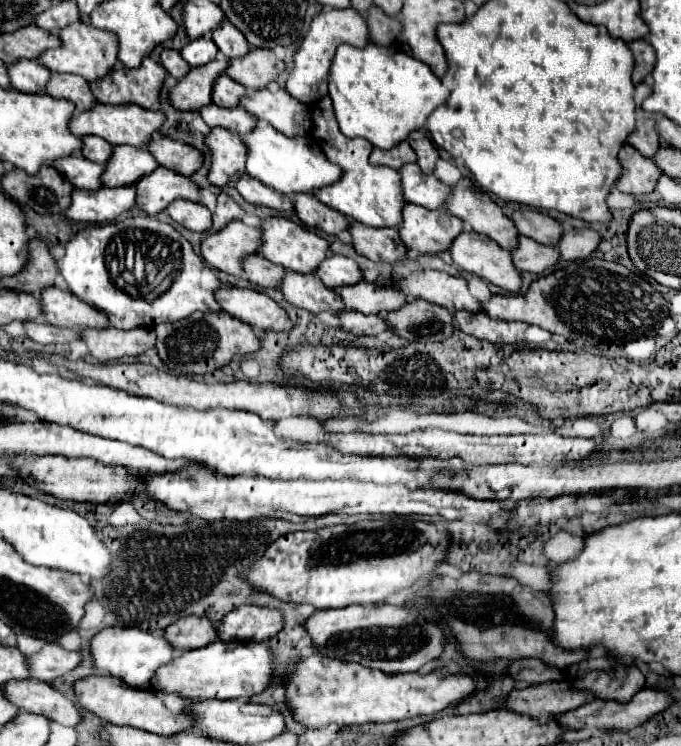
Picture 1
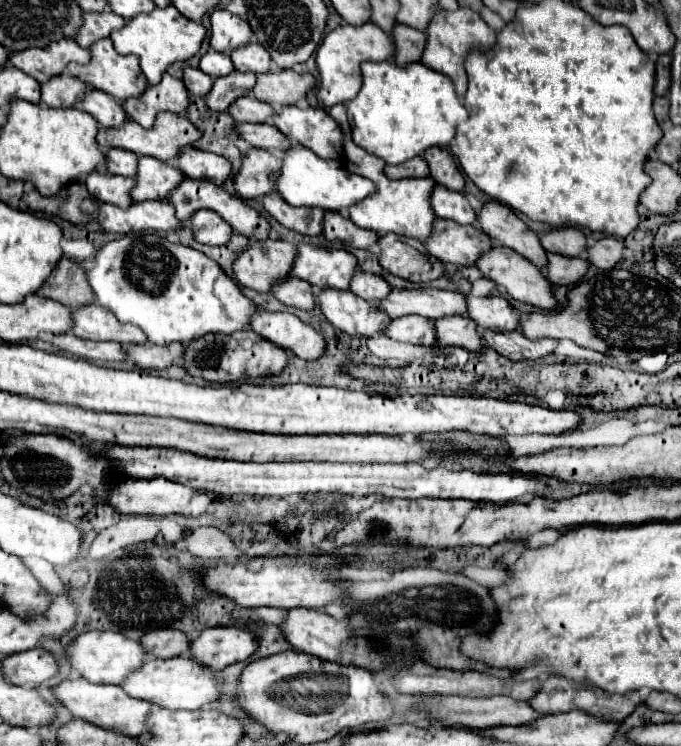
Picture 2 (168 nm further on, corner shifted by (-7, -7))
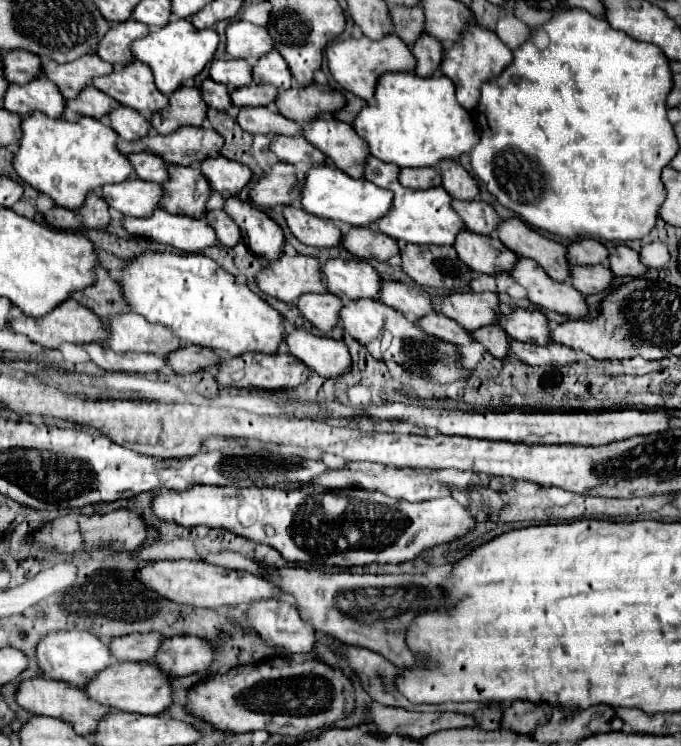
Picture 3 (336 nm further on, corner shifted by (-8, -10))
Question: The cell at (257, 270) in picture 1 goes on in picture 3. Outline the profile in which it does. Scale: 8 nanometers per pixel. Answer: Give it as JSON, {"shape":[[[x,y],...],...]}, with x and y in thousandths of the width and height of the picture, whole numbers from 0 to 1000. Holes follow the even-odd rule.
{"shape":[[[480,391],[480,394],[445,394],[433,405],[433,410],[457,434],[463,434],[474,448],[480,448],[498,434],[498,421],[507,408],[501,399]]]}

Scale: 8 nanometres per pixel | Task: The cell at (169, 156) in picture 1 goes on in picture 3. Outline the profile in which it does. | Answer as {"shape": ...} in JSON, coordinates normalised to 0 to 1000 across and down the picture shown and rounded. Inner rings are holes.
{"shape":[[[327,209],[304,212],[292,225],[310,244],[313,255],[322,257],[330,268],[339,263],[348,263],[372,236],[372,231],[360,220],[351,220]]]}

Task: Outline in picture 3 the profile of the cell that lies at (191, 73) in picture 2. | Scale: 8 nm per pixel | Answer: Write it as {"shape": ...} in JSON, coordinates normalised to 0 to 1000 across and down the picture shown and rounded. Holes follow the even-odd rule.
{"shape":[[[307,105],[307,107],[298,110],[295,121],[298,121],[301,137],[304,137],[310,145],[330,150],[330,147],[336,147],[336,145],[342,142],[342,139],[339,139],[339,121],[336,121],[330,113],[319,113],[316,107]]]}

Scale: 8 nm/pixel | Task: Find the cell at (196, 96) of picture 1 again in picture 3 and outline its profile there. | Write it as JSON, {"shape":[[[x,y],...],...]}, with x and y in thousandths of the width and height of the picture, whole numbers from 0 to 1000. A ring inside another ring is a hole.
{"shape":[[[369,113],[360,118],[342,121],[342,139],[345,142],[395,142],[407,131],[407,118],[395,113]]]}

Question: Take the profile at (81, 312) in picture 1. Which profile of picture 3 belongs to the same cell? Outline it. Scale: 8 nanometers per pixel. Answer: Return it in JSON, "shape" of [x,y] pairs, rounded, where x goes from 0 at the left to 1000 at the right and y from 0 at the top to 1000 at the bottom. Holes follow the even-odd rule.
{"shape":[[[189,418],[160,429],[160,466],[172,472],[213,472],[245,477],[266,466],[269,458],[245,437],[213,429]]]}

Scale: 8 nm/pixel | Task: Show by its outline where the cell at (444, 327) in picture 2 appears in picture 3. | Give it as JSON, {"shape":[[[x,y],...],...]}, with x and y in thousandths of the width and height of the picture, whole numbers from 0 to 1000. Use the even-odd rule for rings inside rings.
{"shape":[[[724,434],[724,437],[709,437],[695,445],[700,458],[709,458],[712,466],[727,477],[727,480],[744,480],[747,477],[747,450],[744,445]]]}

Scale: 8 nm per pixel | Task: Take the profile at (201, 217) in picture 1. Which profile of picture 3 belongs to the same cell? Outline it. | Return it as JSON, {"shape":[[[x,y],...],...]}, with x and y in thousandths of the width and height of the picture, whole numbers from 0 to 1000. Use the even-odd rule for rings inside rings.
{"shape":[[[310,282],[304,284],[304,298],[316,306],[319,319],[327,330],[345,330],[354,324],[354,308],[351,303],[327,284],[327,282]]]}

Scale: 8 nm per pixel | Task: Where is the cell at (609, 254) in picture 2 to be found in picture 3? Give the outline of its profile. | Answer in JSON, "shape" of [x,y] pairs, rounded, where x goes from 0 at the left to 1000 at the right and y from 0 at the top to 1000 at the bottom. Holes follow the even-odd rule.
{"shape":[[[906,330],[894,343],[894,359],[903,370],[930,370],[938,373],[950,365],[950,357],[941,351],[938,338],[924,330]]]}

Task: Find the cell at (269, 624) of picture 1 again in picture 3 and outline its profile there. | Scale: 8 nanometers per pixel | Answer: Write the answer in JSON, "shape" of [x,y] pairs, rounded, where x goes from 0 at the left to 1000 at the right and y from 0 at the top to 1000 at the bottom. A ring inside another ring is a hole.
{"shape":[[[289,853],[242,855],[228,879],[228,893],[248,906],[278,906],[313,887],[313,866]]]}

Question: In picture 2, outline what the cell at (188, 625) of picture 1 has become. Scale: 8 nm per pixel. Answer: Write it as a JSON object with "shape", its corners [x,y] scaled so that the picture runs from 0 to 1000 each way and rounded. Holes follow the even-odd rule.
{"shape":[[[226,843],[223,849],[214,849],[209,854],[209,865],[211,870],[217,870],[217,878],[226,878],[235,883],[276,878],[279,862],[282,857],[273,849],[258,843]]]}

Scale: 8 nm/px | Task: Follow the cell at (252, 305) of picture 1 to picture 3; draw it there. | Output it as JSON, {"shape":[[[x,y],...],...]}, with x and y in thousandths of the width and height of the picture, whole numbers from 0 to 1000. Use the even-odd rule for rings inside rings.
{"shape":[[[430,442],[419,453],[424,475],[451,488],[474,507],[498,507],[515,493],[515,475],[507,458],[483,450],[460,450],[448,442]]]}

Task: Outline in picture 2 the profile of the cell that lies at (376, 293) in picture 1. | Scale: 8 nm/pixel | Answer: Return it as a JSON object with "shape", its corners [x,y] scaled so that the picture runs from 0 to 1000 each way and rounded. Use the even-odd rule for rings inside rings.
{"shape":[[[576,387],[573,395],[555,403],[555,414],[573,428],[593,422],[620,422],[626,428],[652,425],[658,420],[681,420],[681,395],[646,387]]]}

